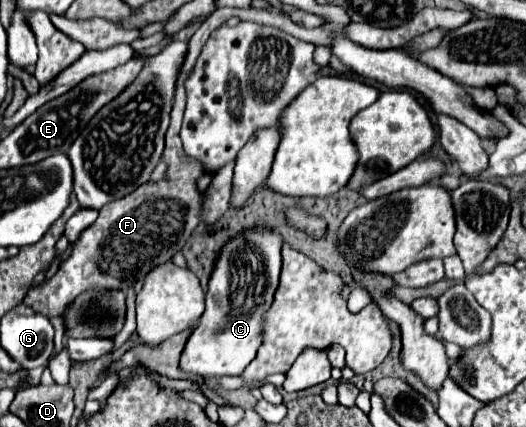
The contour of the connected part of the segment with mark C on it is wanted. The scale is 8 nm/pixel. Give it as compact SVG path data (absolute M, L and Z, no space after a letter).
M273 227L243 229L217 255L205 311L181 353L181 369L195 375L241 375L261 347L263 317L273 303L281 271L281 237Z

